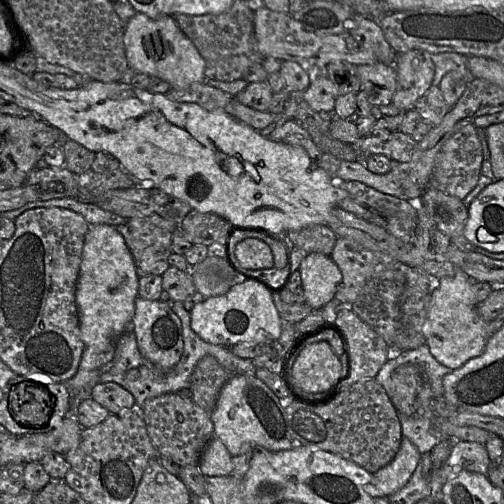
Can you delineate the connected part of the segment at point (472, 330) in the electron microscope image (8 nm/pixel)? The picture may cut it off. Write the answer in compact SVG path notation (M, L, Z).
M456 269L452 276L440 279L439 286L430 297L423 325L426 345L436 360L451 370L456 370L470 359L481 355L490 338L487 333L488 323L478 314L475 282L479 281Z

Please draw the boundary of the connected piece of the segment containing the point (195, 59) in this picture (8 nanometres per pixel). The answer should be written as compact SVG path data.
M137 12L124 31L124 46L128 66L136 73L160 78L173 88L186 88L192 83L204 82L205 61L192 41L182 32L172 16L151 19Z

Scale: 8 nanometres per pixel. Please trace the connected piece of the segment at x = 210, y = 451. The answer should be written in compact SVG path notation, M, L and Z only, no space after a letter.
M212 437L208 442L197 466L204 476L228 476L233 472L232 456L217 437Z

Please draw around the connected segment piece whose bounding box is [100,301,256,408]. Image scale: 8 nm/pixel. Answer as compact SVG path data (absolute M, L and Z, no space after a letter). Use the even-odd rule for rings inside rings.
M172 301L172 310L179 317L182 325L183 353L179 362L170 369L162 369L142 357L132 329L127 329L120 335L114 344L116 363L109 362L101 369L101 382L114 382L129 391L135 398L136 408L141 408L144 403L152 398L166 393L179 392L181 389L190 388L192 372L200 359L210 355L231 374L254 374L256 368L253 360L235 356L228 347L214 345L201 339L191 328L190 311L186 310L183 302Z

